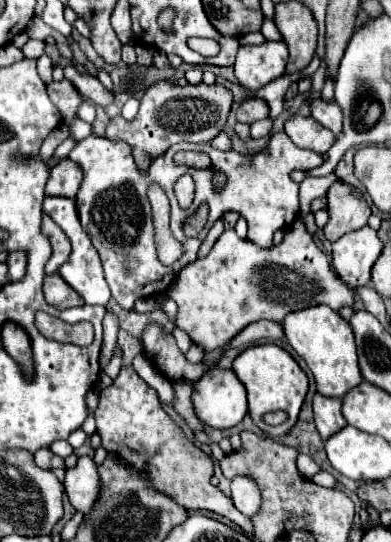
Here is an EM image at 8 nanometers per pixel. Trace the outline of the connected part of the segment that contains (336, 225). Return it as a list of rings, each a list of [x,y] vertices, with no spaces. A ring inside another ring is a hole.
[[[336,182],[328,190],[328,212],[330,220],[324,228],[324,236],[330,242],[336,242],[346,232],[358,230],[368,222],[370,206],[362,200],[350,194],[350,186],[344,182]]]

